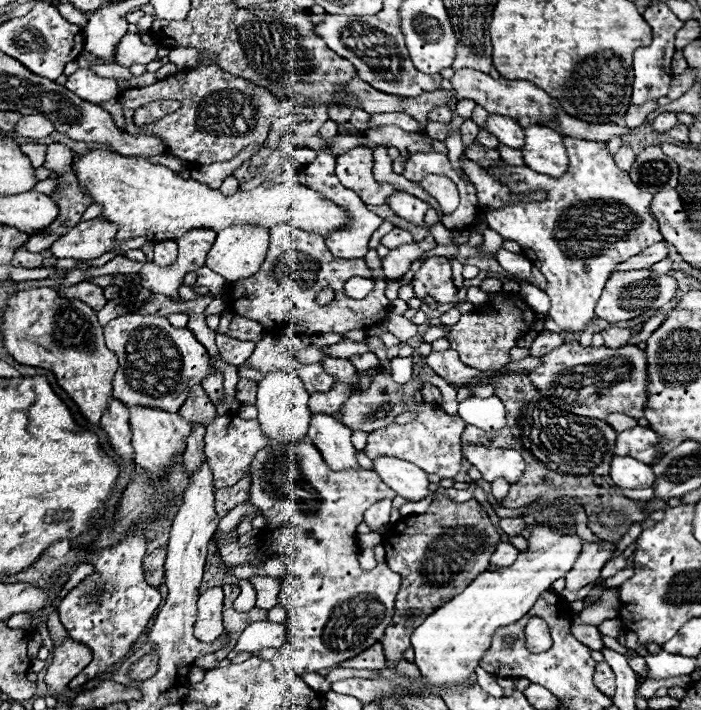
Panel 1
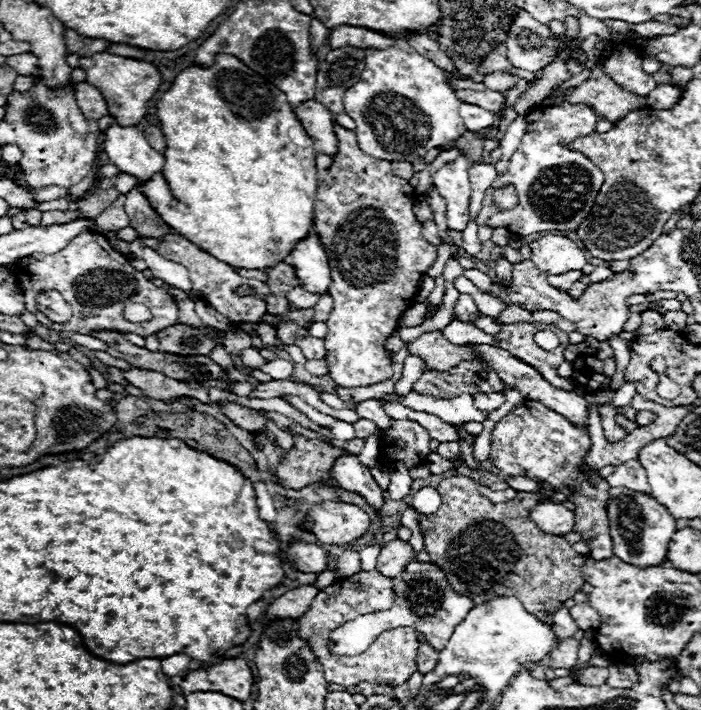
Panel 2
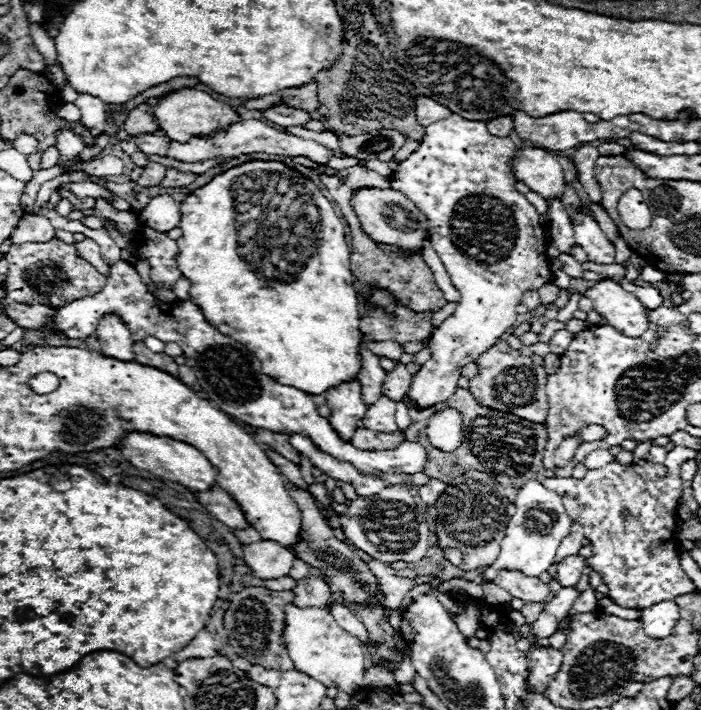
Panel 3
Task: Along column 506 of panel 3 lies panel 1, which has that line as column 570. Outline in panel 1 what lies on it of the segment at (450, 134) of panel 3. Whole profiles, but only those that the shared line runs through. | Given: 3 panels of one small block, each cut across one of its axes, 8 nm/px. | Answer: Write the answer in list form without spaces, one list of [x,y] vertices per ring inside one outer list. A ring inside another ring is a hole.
[[[566,136],[566,150],[570,156],[568,172],[560,178],[550,178],[544,174],[536,174],[530,168],[514,168],[506,164],[506,172],[488,170],[498,180],[502,180],[514,194],[526,194],[530,190],[548,190],[548,200],[544,202],[528,202],[516,206],[504,206],[486,214],[486,222],[492,230],[496,230],[504,240],[514,240],[522,246],[522,252],[546,278],[546,294],[550,296],[550,318],[566,332],[580,332],[592,318],[594,306],[600,298],[600,292],[608,280],[608,274],[616,268],[616,264],[640,254],[648,244],[656,244],[662,240],[658,232],[658,222],[650,212],[652,194],[636,188],[632,180],[620,172],[606,152],[606,142],[590,142]]]

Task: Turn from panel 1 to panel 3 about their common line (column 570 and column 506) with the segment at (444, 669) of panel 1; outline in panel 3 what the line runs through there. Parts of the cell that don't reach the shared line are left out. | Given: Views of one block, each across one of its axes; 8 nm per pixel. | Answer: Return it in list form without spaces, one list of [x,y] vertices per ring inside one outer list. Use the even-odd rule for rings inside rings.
[[[528,480],[516,496],[516,514],[510,518],[506,526],[506,538],[502,540],[500,554],[494,566],[488,567],[482,574],[483,582],[493,579],[499,570],[520,570],[526,576],[540,576],[546,572],[556,556],[556,550],[564,536],[568,536],[572,528],[572,520],[564,510],[564,504],[556,492],[544,488],[538,480]],[[532,510],[548,510],[548,512],[532,512]]]

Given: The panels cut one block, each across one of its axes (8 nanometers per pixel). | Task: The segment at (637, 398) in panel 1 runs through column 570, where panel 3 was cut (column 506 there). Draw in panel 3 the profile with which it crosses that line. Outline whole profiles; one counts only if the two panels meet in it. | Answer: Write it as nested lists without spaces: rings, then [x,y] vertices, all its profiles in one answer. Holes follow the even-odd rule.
[[[506,342],[494,344],[488,352],[480,354],[476,360],[480,368],[480,376],[470,378],[468,390],[476,396],[476,402],[486,408],[496,408],[500,412],[516,414],[524,420],[542,424],[548,414],[548,398],[546,398],[546,378],[542,366],[536,366],[528,356],[522,356],[518,350],[510,348]]]

